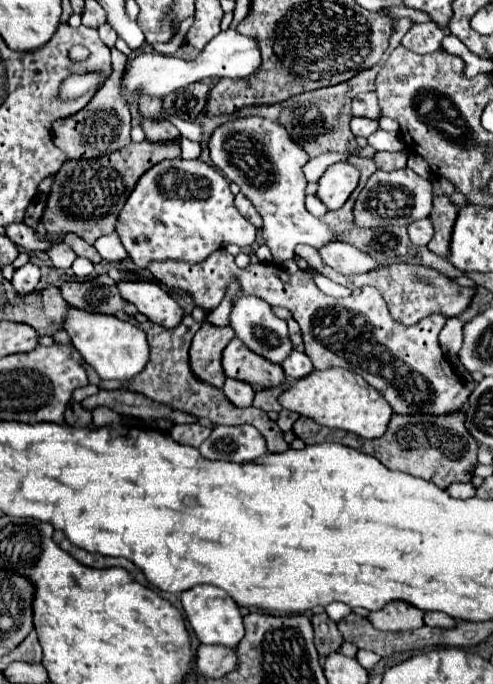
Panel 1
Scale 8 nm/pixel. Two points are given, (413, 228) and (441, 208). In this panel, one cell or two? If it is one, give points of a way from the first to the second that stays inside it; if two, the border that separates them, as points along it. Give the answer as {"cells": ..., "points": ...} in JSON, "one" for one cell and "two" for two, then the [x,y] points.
{"cells":"two","points":[[427,246],[428,243],[430,243],[430,241],[433,239],[435,233],[433,223],[432,221],[430,221],[429,217]]}

